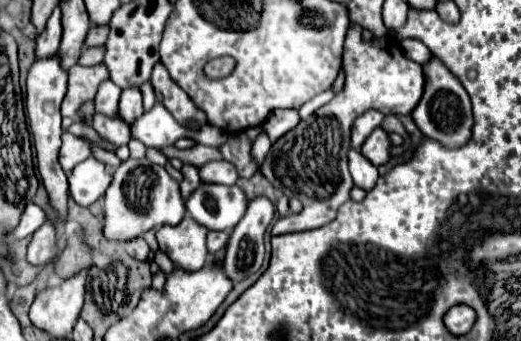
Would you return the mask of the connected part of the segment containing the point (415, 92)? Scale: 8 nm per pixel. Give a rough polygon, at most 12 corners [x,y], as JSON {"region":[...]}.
{"region":[[351,25],[345,87],[269,149],[261,173],[303,211],[273,235],[323,227],[349,199],[349,131],[407,115],[423,71],[397,39]]}

